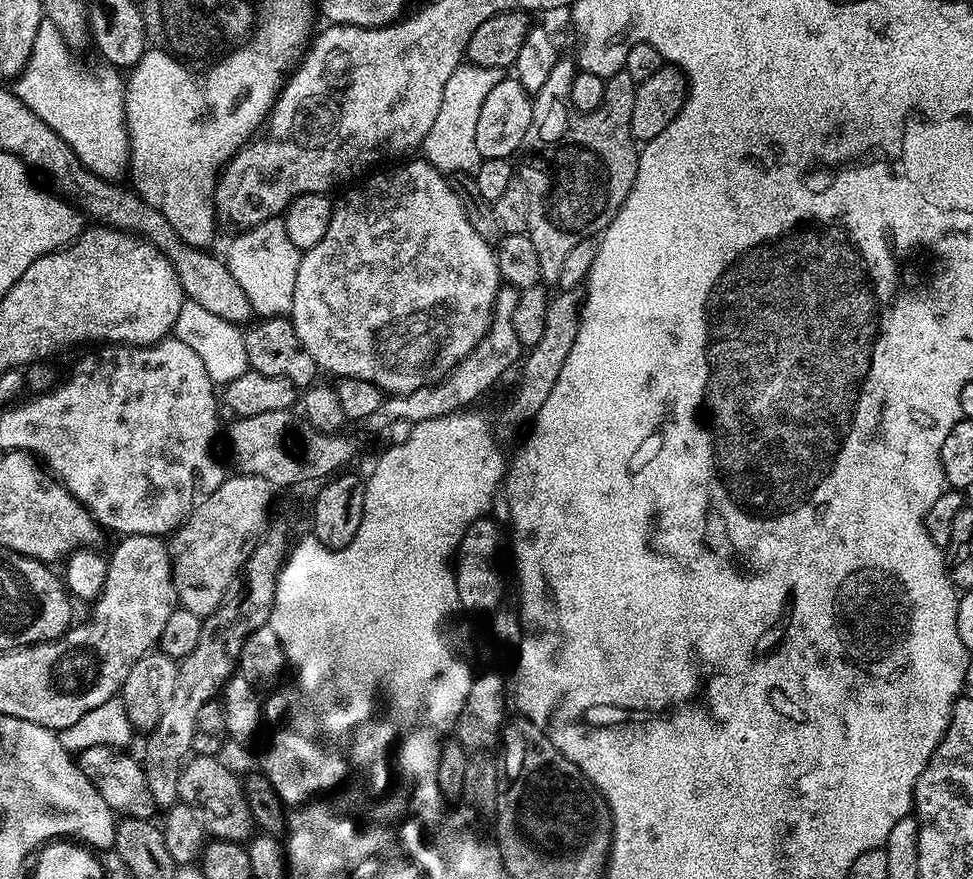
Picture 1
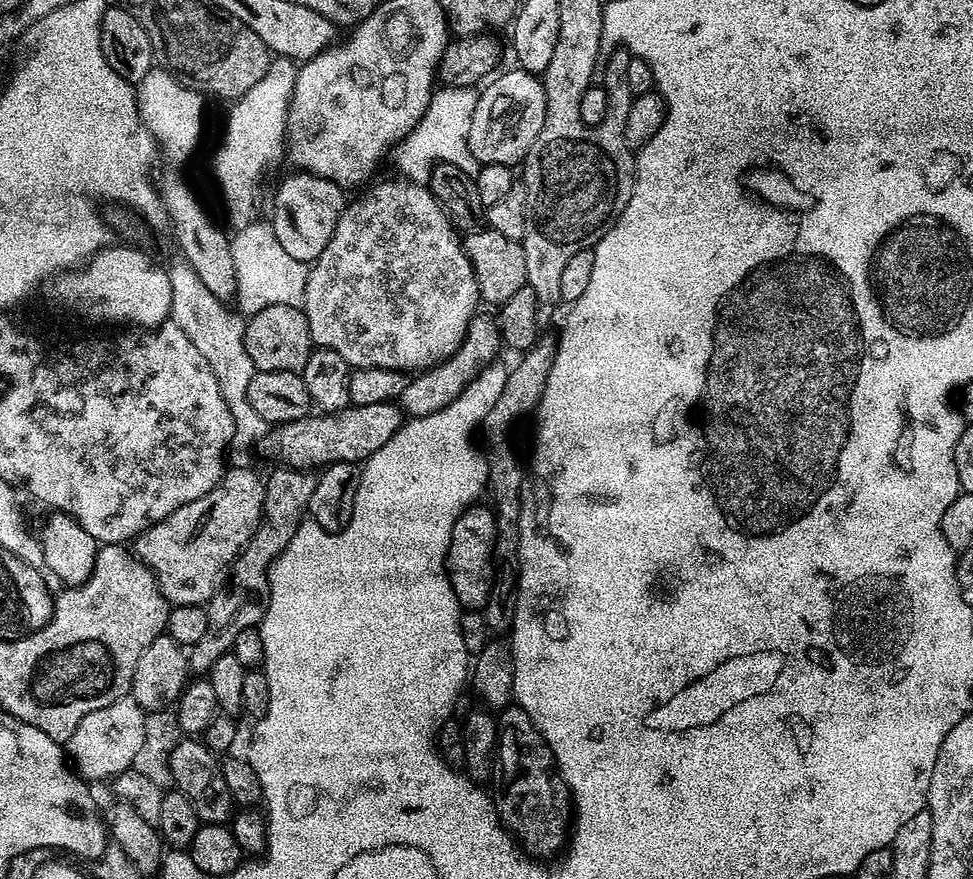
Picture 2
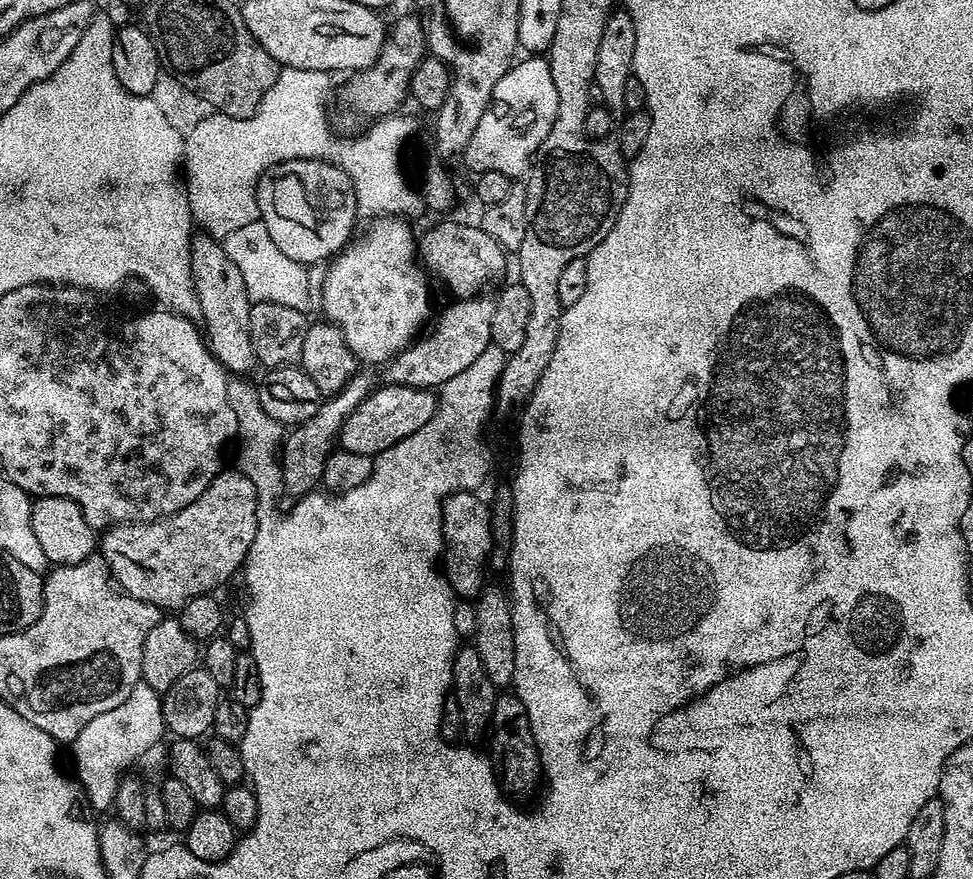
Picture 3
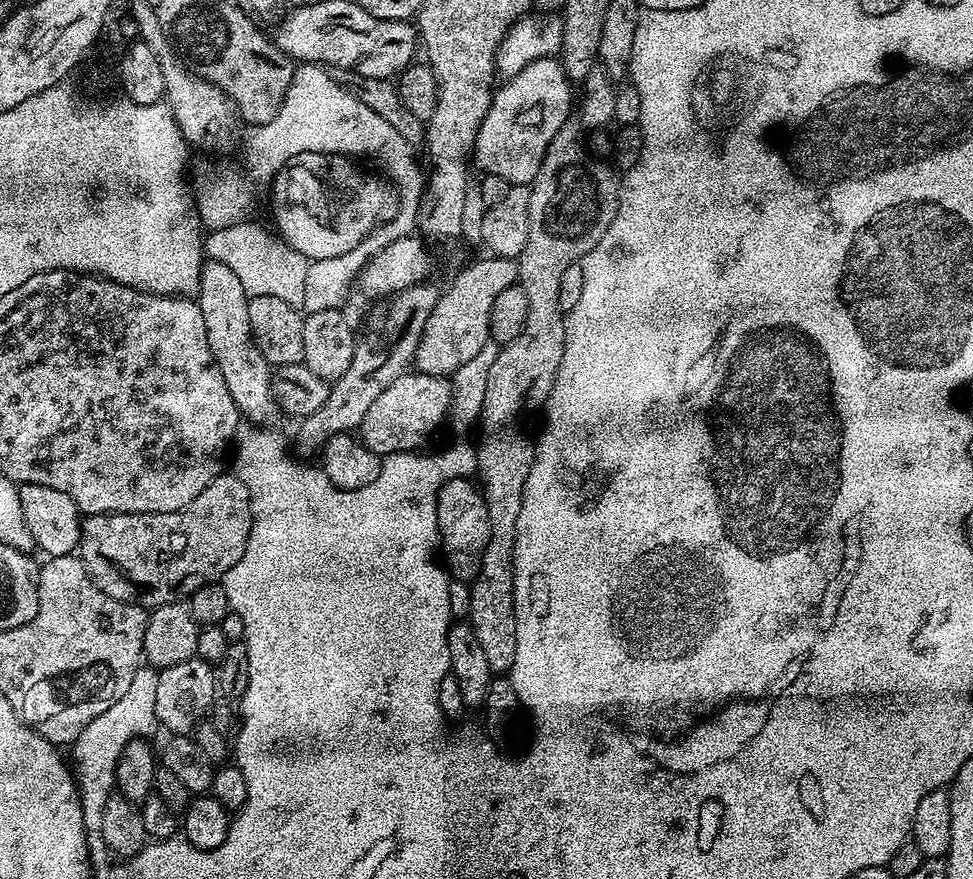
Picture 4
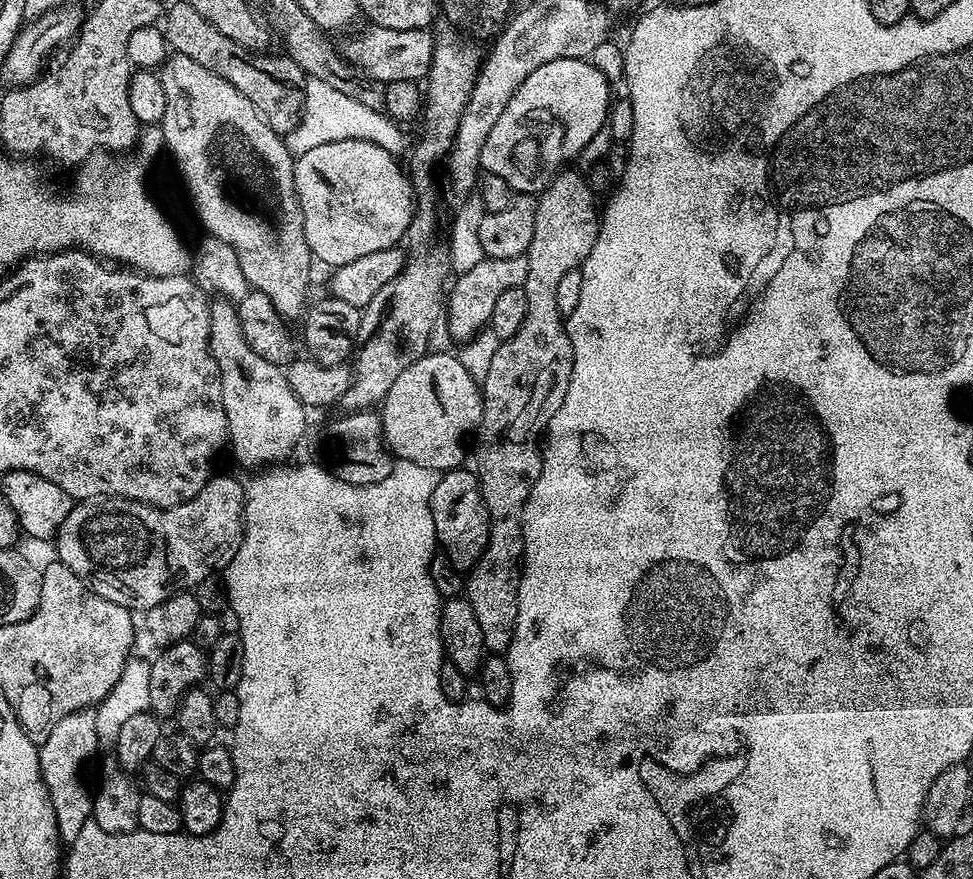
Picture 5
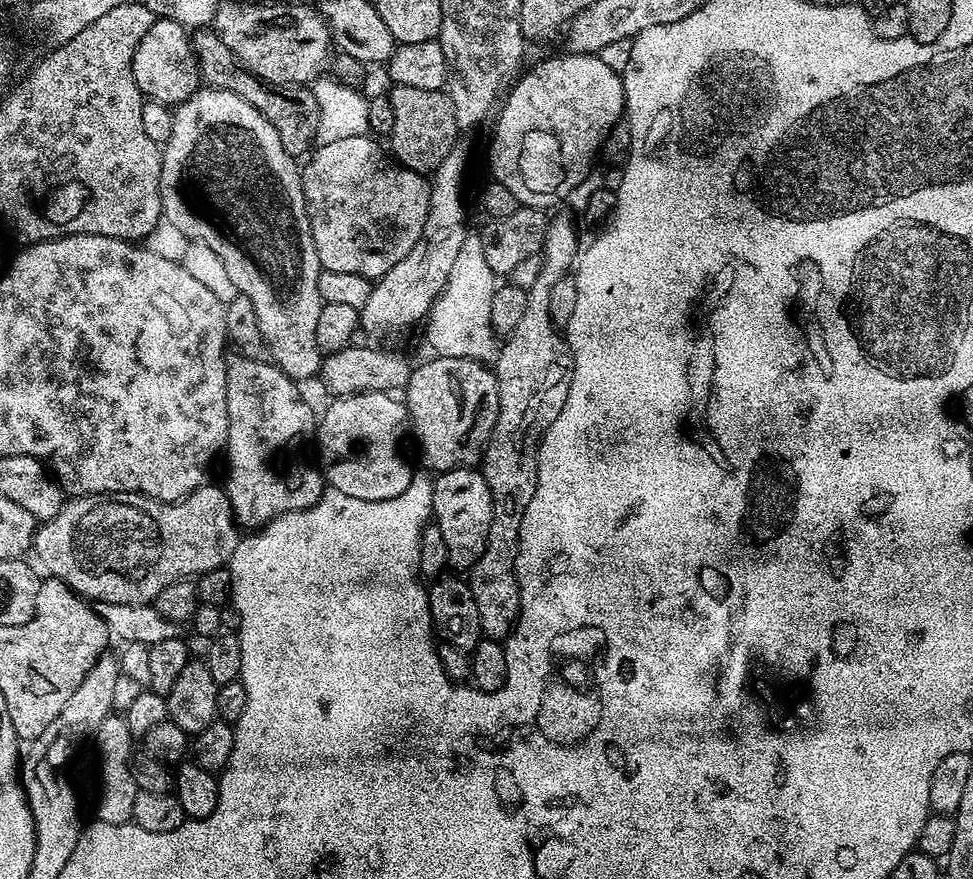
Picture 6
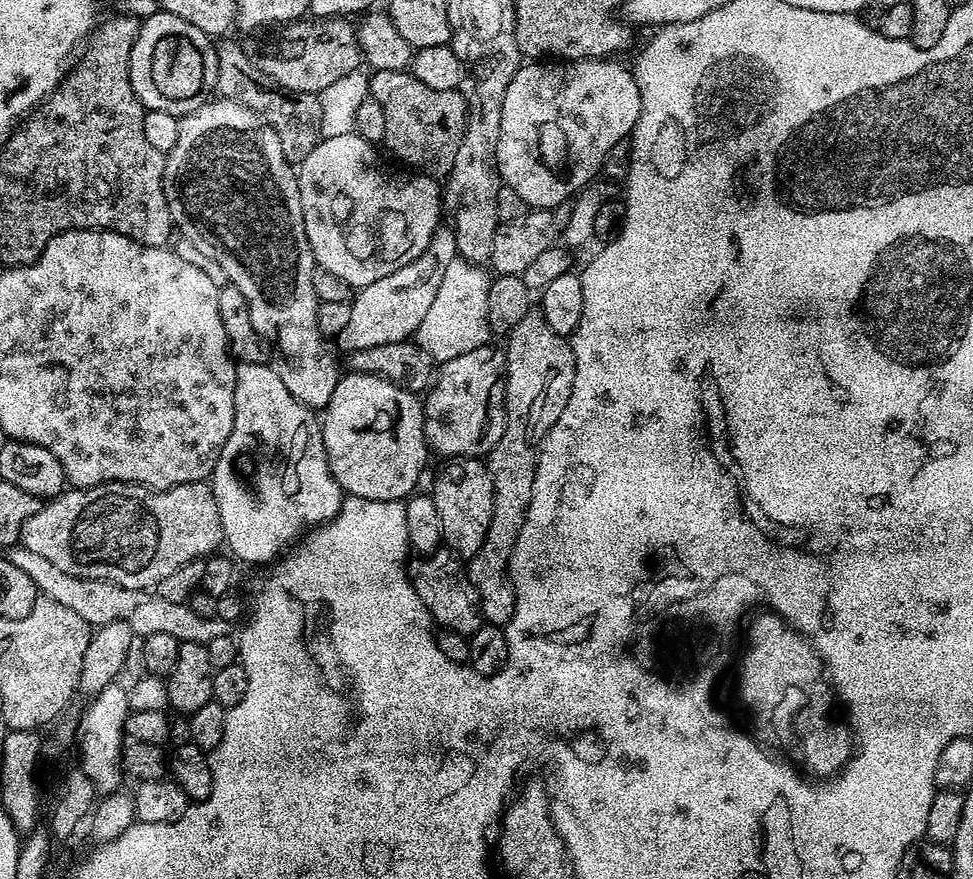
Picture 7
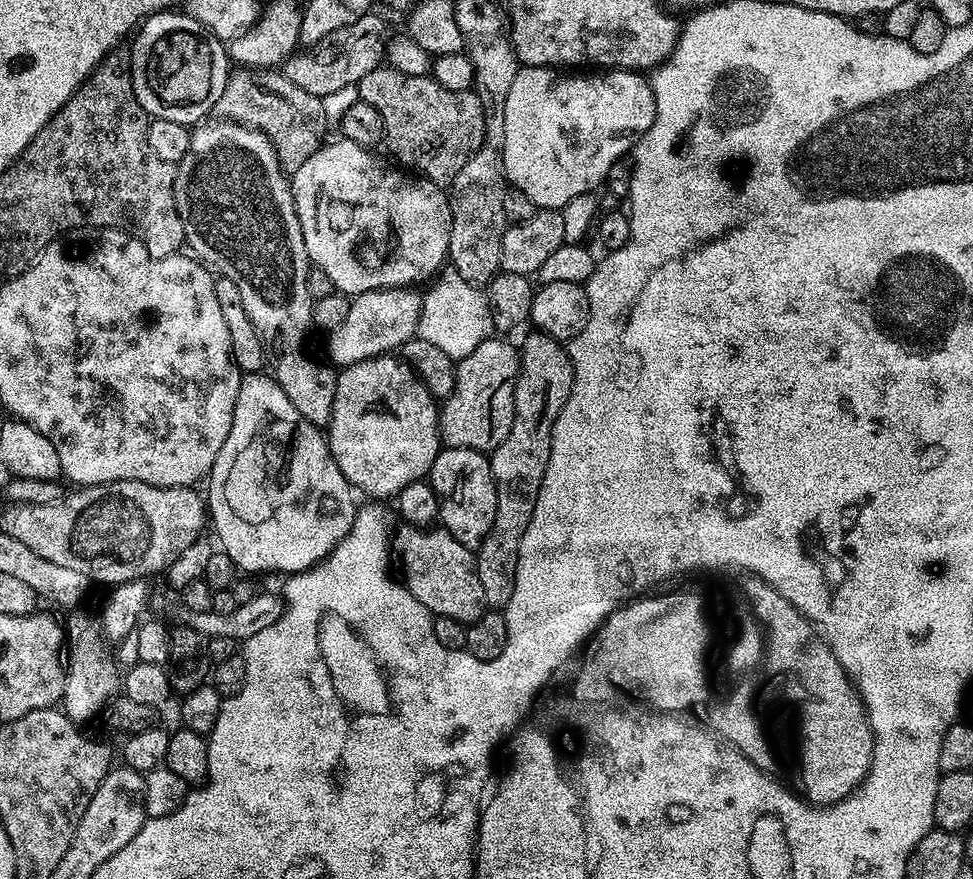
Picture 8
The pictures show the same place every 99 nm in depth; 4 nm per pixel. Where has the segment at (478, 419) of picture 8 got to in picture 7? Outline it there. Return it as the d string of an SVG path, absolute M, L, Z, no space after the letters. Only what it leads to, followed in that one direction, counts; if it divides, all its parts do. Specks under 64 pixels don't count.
M485 346L478 350L470 350L470 354L462 354L458 358L450 358L439 365L435 373L436 381L423 397L424 405L424 438L433 453L443 458L484 458L492 451L492 447L502 438L506 418L504 409L504 352L501 349Z

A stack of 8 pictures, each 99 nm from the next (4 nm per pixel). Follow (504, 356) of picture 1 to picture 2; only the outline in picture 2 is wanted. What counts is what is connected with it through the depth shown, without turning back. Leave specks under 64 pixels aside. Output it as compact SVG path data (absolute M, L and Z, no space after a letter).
M476 315L470 322L463 344L453 356L448 357L444 363L436 365L435 368L421 371L409 379L406 390L402 390L398 401L401 409L412 418L423 418L441 412L446 406L453 404L454 398L458 398L458 394L466 390L466 386L472 383L472 379L487 364L493 363L499 357L496 355L499 354L500 348L502 349L502 341L497 317Z

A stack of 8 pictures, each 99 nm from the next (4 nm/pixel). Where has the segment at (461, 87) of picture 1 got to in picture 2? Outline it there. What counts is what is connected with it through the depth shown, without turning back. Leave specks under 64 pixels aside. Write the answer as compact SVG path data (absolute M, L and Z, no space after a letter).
M440 86L432 93L432 100L419 124L405 140L400 141L395 149L396 164L400 167L399 175L413 182L424 182L429 179L433 167L437 164L458 166L467 176L473 178L480 172L480 163L468 149L470 138L470 118L476 109L475 87L451 88Z

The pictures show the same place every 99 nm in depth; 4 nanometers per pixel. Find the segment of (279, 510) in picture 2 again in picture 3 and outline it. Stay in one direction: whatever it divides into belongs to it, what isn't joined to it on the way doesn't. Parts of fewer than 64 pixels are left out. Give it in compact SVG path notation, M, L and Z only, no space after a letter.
M337 393L335 396L327 397L312 417L287 429L280 446L278 459L280 461L280 484L292 495L292 498L307 496L321 483L324 463L337 443L340 427L354 410L353 398L350 395Z

